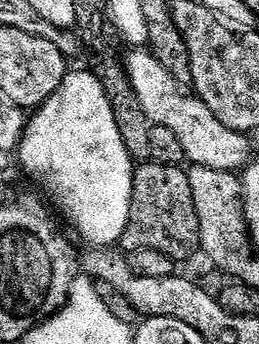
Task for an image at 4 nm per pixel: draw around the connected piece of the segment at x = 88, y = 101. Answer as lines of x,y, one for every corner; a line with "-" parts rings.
91,70
69,71
62,86
31,113
19,156
25,174
64,211
88,246
108,250
119,245
128,229
134,161
118,134
108,91

